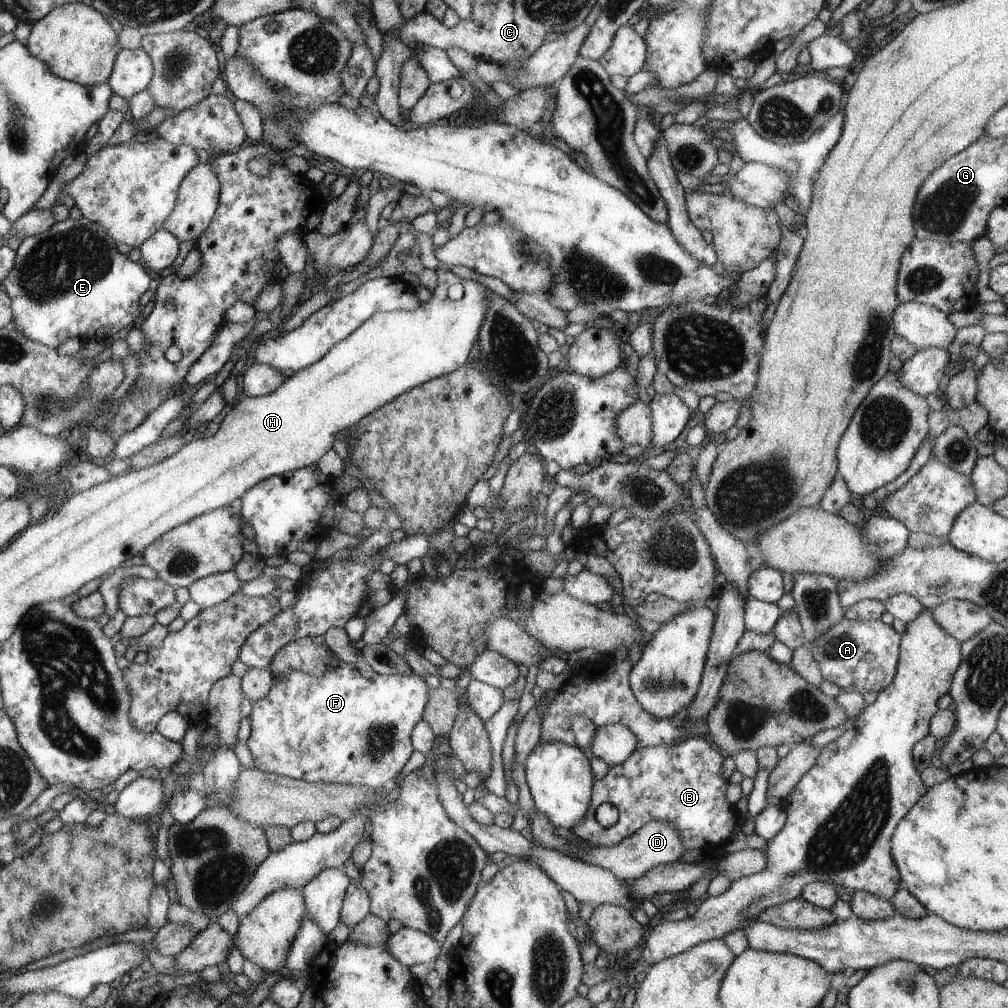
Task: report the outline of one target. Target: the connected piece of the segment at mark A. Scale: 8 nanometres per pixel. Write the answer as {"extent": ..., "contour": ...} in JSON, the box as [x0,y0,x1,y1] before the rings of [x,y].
{"extent":[811,616,902,696],"contour":[[[845,616],[811,644],[811,653],[820,667],[823,680],[834,682],[842,693],[864,696],[874,691],[878,694],[893,683],[899,663],[899,646],[902,635],[882,619],[850,620]]]}

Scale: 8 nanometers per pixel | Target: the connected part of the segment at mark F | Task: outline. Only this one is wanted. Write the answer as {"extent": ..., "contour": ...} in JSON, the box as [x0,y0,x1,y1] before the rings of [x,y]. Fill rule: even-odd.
{"extent":[247,662,431,790],"contour":[[[342,662],[321,677],[291,670],[279,681],[274,679],[265,697],[251,704],[251,735],[247,746],[255,768],[265,773],[276,773],[310,783],[352,783],[368,785],[376,790],[393,788],[396,783],[394,778],[412,756],[410,732],[424,720],[430,694],[431,689],[424,677],[413,672],[408,676],[377,675],[366,679],[356,667]]]}

